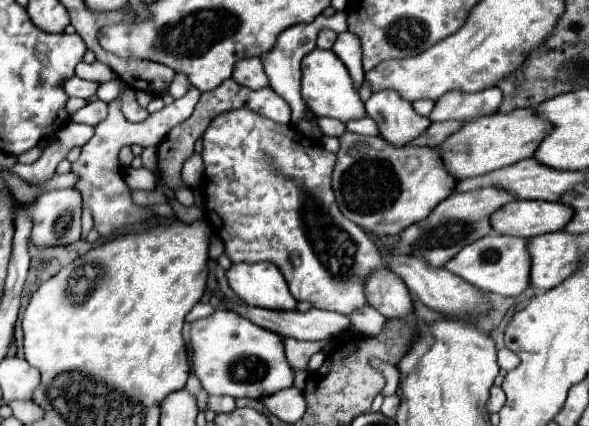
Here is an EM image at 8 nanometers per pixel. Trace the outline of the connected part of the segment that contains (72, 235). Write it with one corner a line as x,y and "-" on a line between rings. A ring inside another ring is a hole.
73,188
51,190
41,194
29,210
33,222
31,246
69,246
81,236
81,196
-
67,216
65,232
59,230
59,220

